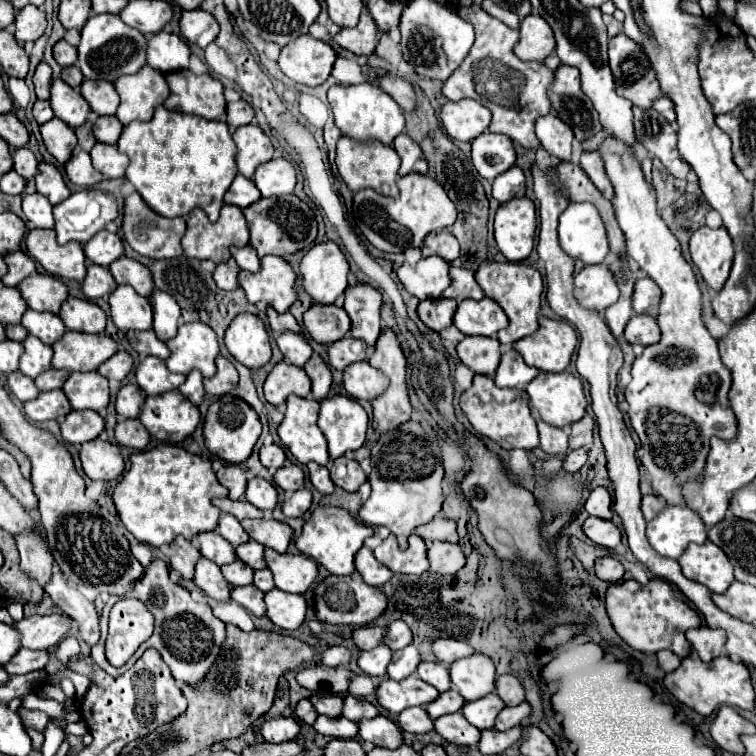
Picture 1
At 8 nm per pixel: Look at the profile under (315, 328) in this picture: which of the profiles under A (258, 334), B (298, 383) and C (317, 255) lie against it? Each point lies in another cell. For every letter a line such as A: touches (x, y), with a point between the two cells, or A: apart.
A: apart
B: apart
C: touches (324, 304)

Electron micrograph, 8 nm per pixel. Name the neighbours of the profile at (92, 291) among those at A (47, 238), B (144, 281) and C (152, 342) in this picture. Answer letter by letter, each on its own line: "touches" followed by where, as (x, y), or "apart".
A: touches (86, 270)
B: touches (113, 277)
C: apart

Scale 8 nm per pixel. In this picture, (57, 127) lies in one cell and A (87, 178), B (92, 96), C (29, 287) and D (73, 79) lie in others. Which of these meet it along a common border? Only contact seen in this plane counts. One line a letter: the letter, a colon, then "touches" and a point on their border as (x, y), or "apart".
A: touches (70, 156)
B: apart
C: apart
D: apart

